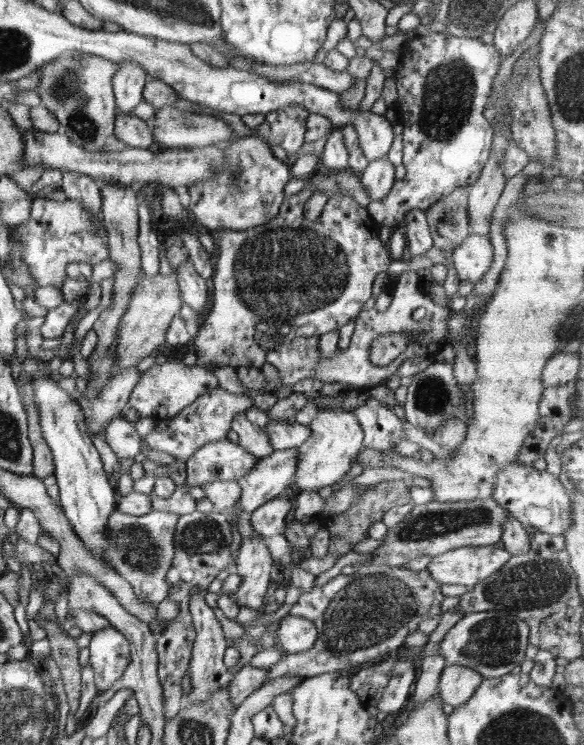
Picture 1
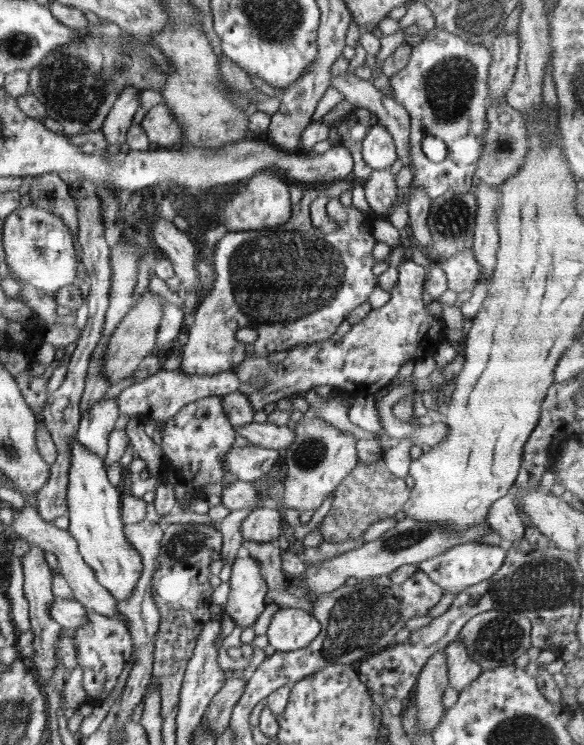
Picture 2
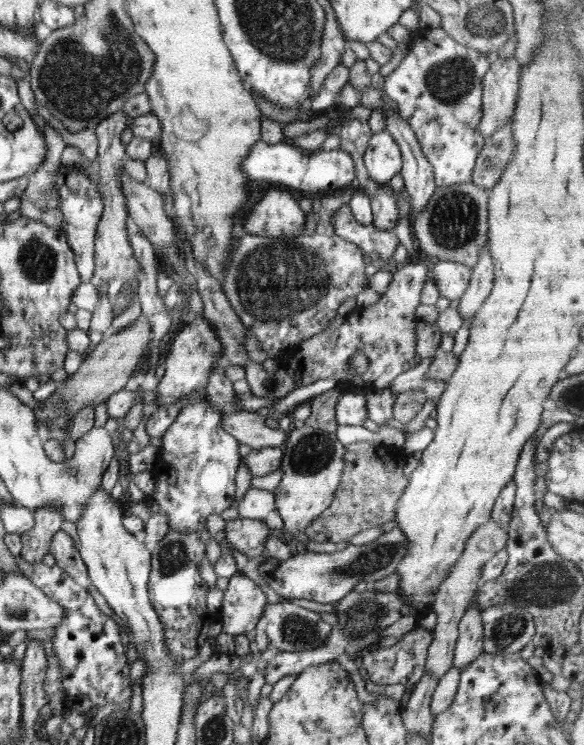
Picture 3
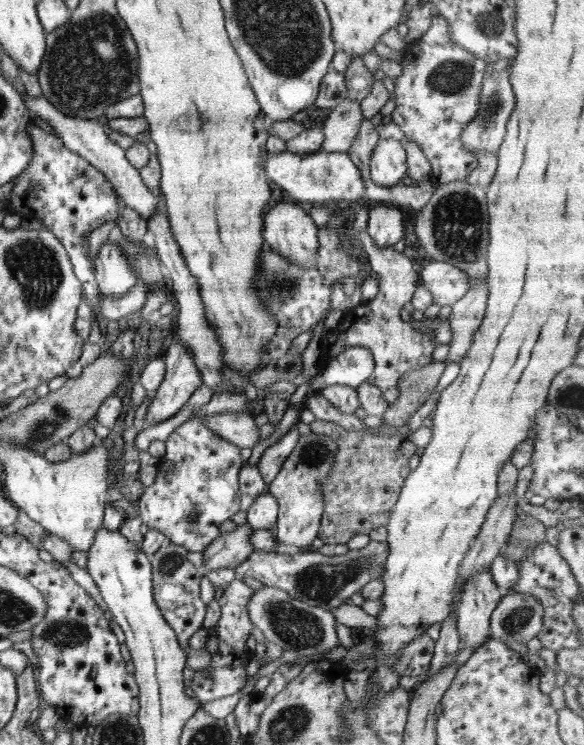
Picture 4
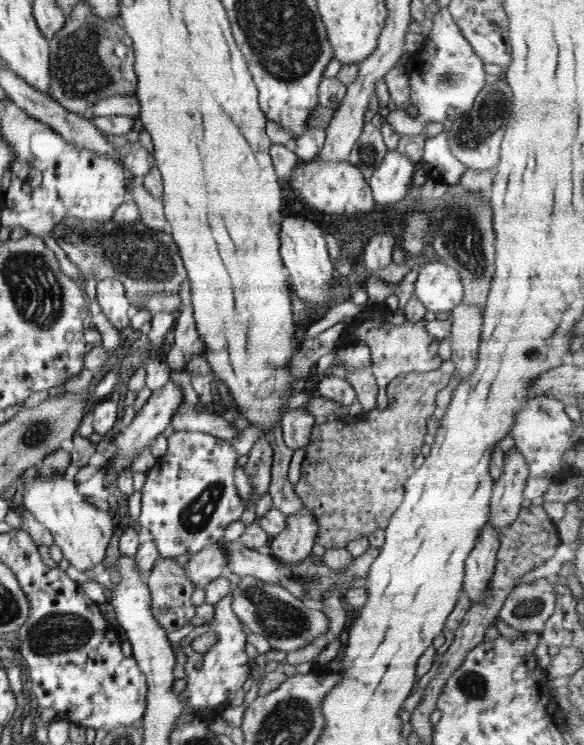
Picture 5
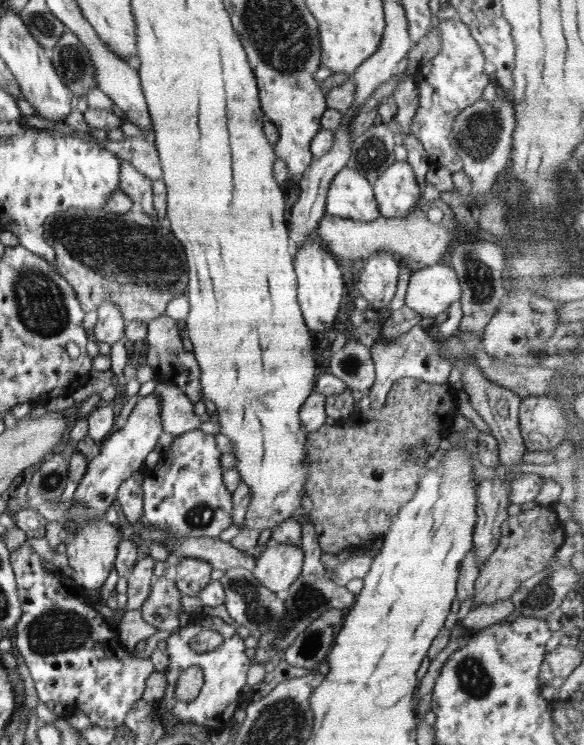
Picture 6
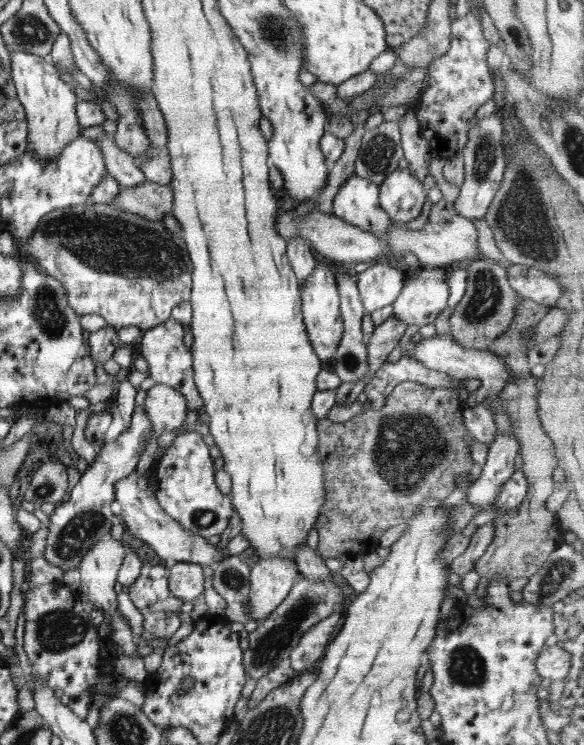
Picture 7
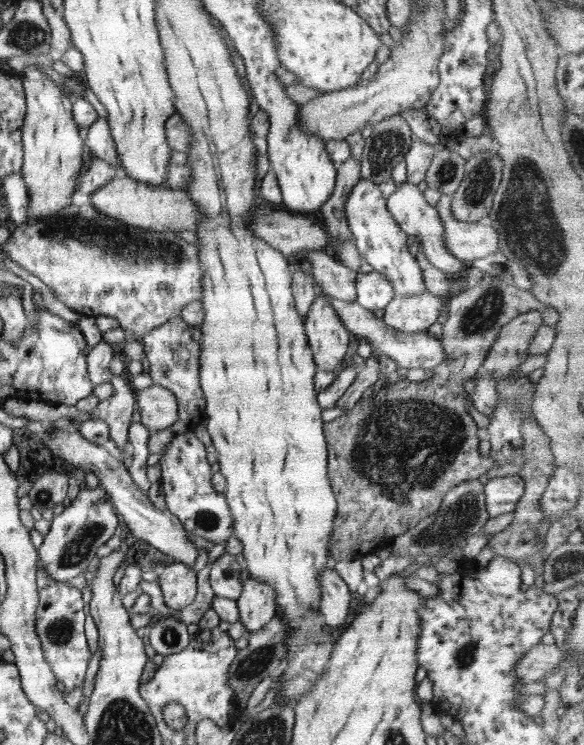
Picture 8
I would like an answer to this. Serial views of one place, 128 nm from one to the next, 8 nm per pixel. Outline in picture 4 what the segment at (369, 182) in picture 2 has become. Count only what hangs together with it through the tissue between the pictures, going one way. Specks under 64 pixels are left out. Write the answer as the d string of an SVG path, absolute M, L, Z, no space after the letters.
M375 205L369 210L367 232L376 248L392 247L405 236L402 213L393 205Z

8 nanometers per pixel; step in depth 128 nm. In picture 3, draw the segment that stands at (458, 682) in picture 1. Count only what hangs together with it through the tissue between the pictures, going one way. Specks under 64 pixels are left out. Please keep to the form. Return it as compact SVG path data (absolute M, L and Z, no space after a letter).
M472 599L470 607L460 619L459 635L453 652L453 666L460 671L480 656L485 638L481 612L481 608L477 608L475 600Z

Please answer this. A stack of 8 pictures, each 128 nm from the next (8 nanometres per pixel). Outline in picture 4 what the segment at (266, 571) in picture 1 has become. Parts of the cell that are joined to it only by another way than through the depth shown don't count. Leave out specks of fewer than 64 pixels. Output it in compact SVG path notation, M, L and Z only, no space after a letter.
M236 578L226 587L222 596L216 601L221 609L221 617L216 626L208 630L205 644L205 649L212 656L212 664L205 670L208 671L208 674L212 674L212 677L204 677L200 674L201 670L198 670L192 679L191 687L200 705L242 691L245 686L248 677L245 666L251 658L250 652L246 650L246 640L250 636L250 630L255 628L250 620L247 606L254 593L254 589L246 585L240 578Z

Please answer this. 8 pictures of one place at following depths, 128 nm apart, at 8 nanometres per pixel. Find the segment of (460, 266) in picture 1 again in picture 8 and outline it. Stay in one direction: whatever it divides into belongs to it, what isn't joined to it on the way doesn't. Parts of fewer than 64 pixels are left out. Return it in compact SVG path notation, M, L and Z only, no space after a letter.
M429 291L418 296L395 296L381 319L394 330L420 333L437 321L442 304L442 300Z

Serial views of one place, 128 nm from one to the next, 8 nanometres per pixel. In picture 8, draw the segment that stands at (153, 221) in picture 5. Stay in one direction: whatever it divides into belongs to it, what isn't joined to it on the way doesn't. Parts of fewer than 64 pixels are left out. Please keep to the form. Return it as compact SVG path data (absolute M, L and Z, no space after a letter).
M98 117L94 124L88 127L89 131L84 141L86 148L90 149L98 158L111 164L119 174L122 172L115 142L109 131L109 122L104 117Z

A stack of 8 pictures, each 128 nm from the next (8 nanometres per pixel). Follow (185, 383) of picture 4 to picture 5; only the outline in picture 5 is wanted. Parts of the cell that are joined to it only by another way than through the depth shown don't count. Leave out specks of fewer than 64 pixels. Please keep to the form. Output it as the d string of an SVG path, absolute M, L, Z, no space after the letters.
M170 379L162 388L152 391L148 401L142 406L142 409L135 414L132 423L115 437L116 451L113 452L113 458L109 460L107 470L104 466L105 477L103 482L105 488L116 481L118 474L124 469L130 469L134 458L136 459L142 454L146 448L149 448L148 446L154 442L158 435L167 430L167 427L170 426L172 422L172 417L175 416L179 406L183 403L182 388Z

